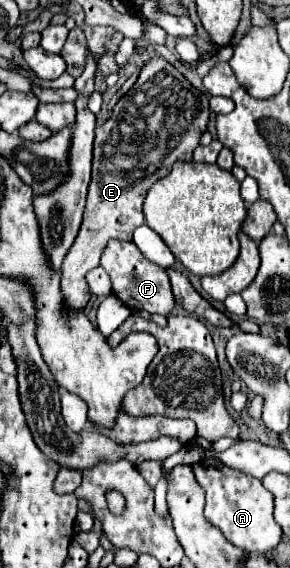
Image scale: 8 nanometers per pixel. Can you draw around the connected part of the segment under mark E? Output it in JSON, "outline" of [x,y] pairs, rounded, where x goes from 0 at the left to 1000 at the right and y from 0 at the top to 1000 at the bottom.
{"outline":[[[534,99],[500,109],[472,148],[403,180],[383,208],[355,218],[334,222],[328,229],[328,261],[321,261],[321,313],[307,324],[307,342],[300,342],[300,363],[279,391],[279,405],[238,440],[238,447],[217,458],[210,479],[210,511],[245,542],[286,542],[307,525],[314,511],[300,507],[293,482],[321,472],[341,468],[341,454],[369,433],[376,423],[459,423],[459,405],[500,391],[493,384],[493,352],[507,335],[576,310],[610,282],[631,285],[666,285],[666,264],[686,257],[686,239],[714,229],[721,215],[721,173],[714,165],[686,162],[666,155],[645,137],[590,116],[562,99]]]}

